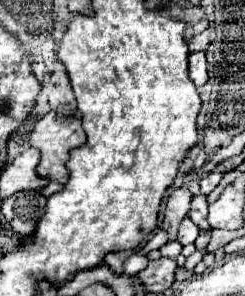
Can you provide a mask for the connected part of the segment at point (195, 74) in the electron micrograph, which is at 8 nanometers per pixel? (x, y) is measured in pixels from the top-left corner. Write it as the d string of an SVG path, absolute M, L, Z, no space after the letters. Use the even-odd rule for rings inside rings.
M202 51L198 53L190 53L190 79L194 81L196 87L204 85L208 81L208 73L206 73L206 55Z

